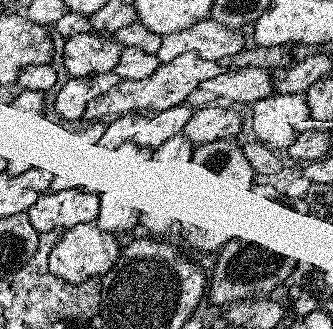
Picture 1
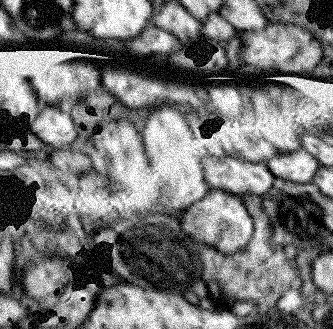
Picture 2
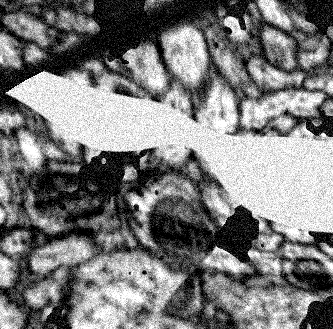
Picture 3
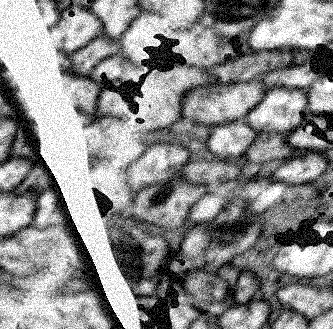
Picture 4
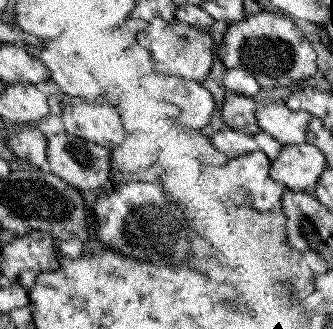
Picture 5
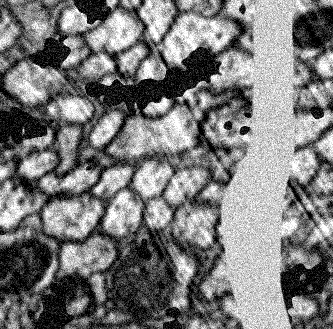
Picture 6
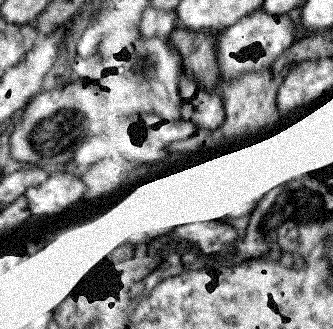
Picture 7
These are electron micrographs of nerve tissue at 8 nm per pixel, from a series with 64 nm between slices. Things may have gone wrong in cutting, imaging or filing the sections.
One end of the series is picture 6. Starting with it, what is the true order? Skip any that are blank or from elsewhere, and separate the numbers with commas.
6, 4, 2, 1, 3, 5, 7

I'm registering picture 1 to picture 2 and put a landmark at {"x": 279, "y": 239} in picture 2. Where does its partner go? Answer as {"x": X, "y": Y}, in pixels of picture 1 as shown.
{"x": 23, "y": 277}

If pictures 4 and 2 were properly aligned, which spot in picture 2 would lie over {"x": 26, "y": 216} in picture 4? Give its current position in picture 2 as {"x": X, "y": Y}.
{"x": 220, "y": 186}

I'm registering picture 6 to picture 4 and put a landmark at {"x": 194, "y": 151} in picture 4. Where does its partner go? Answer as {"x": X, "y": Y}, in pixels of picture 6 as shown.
{"x": 222, "y": 169}

